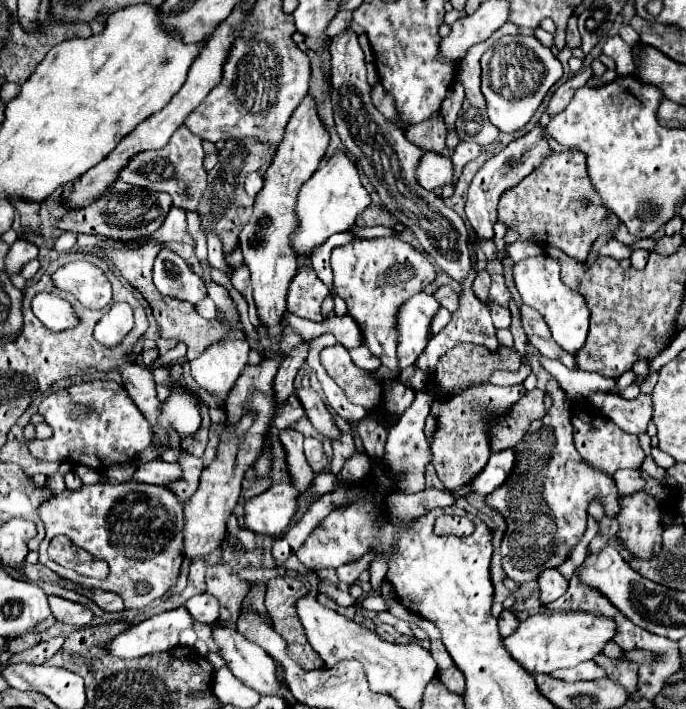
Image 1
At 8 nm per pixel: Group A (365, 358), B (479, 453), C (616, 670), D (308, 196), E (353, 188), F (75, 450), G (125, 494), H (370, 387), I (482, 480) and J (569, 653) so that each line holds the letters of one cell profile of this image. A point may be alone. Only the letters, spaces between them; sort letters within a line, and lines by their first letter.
A
B
C
D E
F
G
H
I
J

